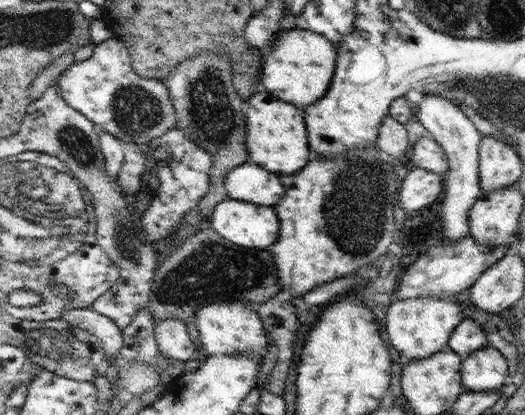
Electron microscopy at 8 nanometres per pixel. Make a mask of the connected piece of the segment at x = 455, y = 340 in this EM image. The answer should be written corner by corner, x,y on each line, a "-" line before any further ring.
473,318
462,319
448,340
448,348
456,351
462,359
487,344
485,330

